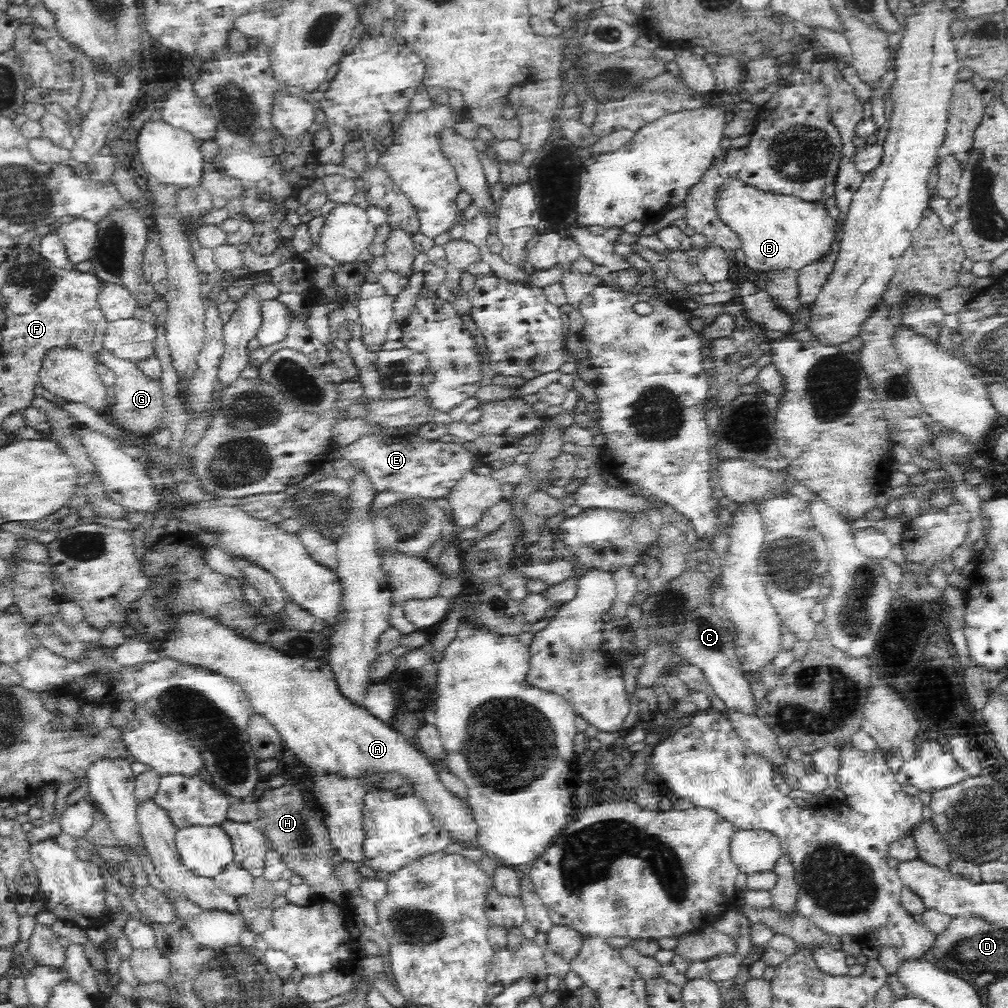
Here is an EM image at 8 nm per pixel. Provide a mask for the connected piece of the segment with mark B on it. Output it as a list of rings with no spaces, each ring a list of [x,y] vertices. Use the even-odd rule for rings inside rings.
[[[728,181],[721,186],[717,200],[717,213],[720,218],[738,235],[745,252],[746,265],[761,274],[772,272],[786,272],[794,270],[797,274],[804,272],[806,266],[820,262],[827,257],[840,240],[840,225],[836,218],[828,215],[823,202],[806,202],[793,196],[774,193],[764,193],[752,186],[746,186],[742,181]]]

